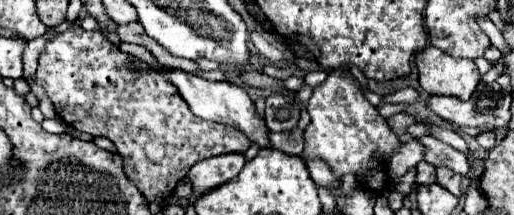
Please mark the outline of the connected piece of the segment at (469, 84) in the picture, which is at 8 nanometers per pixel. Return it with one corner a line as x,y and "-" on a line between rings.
434,46
416,54
416,68
418,82
428,94
468,100
480,82
480,72
472,60
446,56

